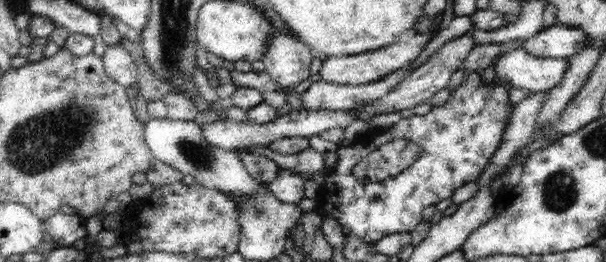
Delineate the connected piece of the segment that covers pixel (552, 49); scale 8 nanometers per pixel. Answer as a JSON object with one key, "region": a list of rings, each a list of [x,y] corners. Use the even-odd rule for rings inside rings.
{"region":[[[553,25],[526,39],[522,49],[537,57],[566,59],[585,47],[586,33],[568,25]]]}

